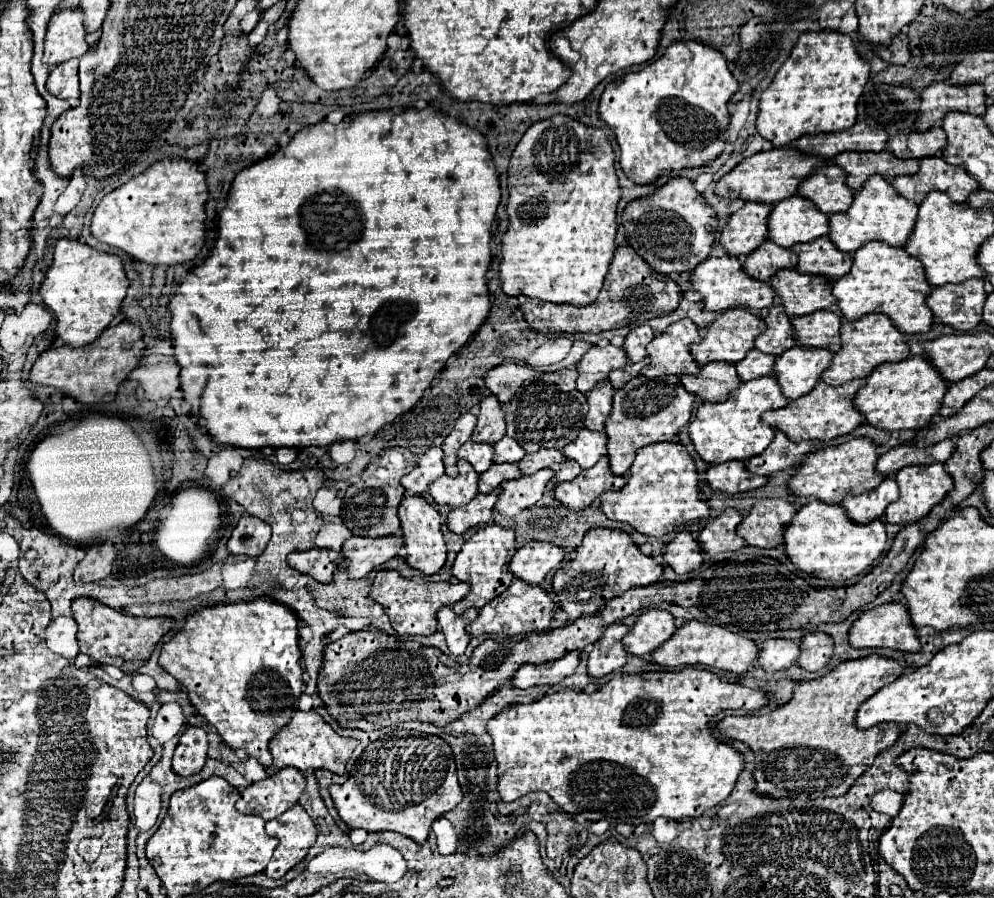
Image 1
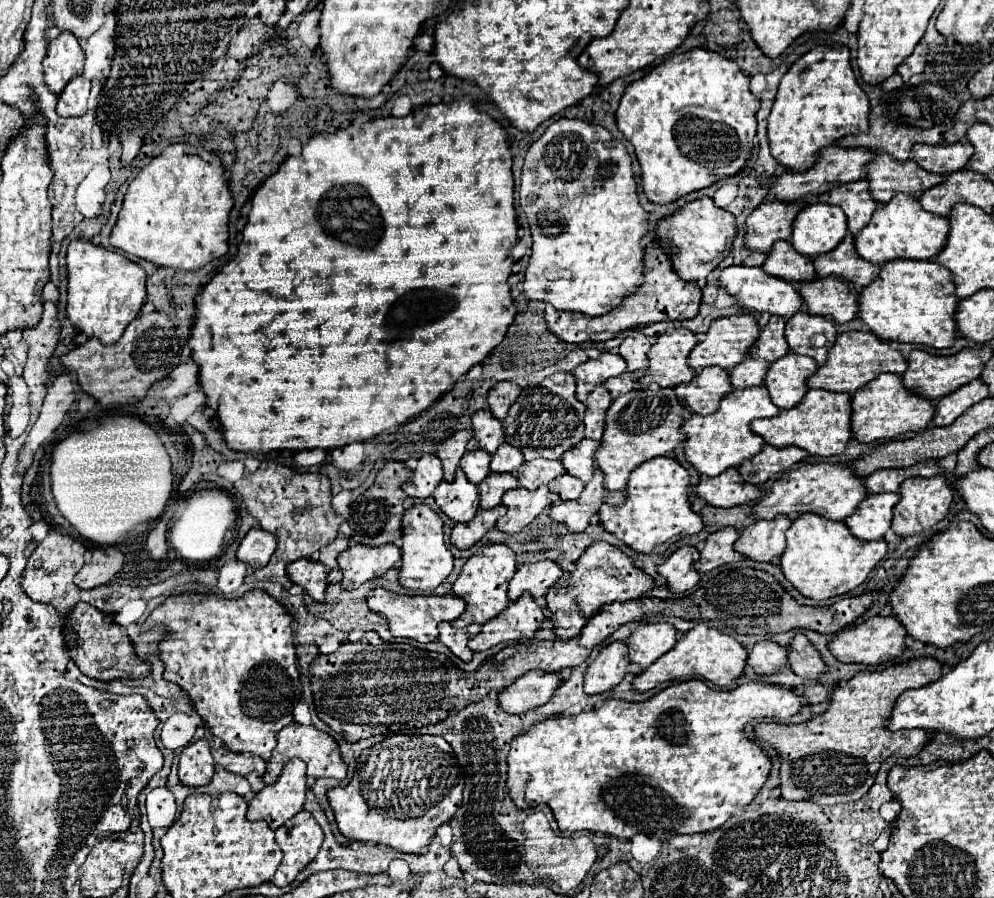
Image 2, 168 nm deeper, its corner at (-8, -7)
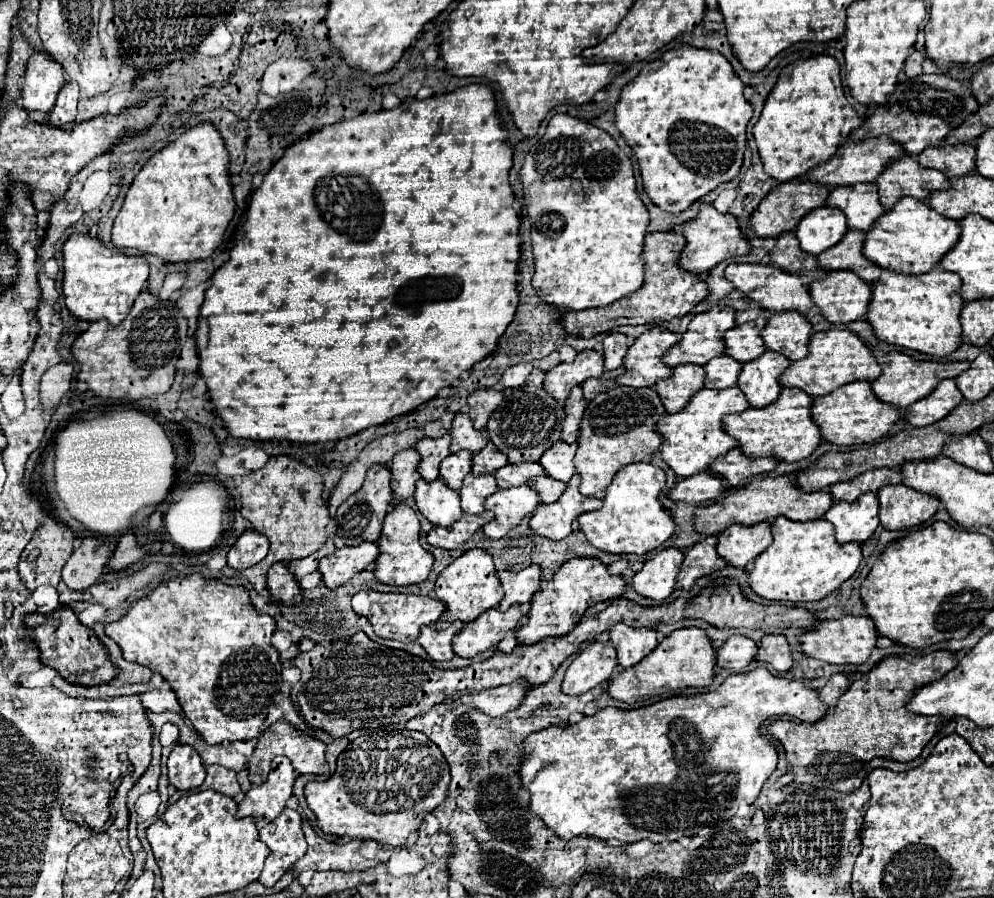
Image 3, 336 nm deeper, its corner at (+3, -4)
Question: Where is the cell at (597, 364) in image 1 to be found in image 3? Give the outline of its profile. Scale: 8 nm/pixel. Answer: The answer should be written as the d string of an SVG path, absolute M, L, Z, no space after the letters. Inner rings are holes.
M595 350L577 352L571 364L557 364L545 374L543 388L559 402L567 398L573 386L583 384L587 378L599 378L603 374L603 354Z

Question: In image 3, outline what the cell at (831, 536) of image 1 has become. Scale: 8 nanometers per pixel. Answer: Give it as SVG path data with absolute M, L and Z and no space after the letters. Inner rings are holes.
M779 516L773 520L771 532L773 544L755 558L747 578L751 590L765 600L821 600L851 578L861 562L861 546L857 542L835 542L833 526L823 518L811 522L791 522Z

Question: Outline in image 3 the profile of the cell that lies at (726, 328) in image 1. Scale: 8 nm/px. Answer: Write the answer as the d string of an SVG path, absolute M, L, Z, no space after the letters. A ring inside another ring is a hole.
M713 308L709 312L697 314L683 338L663 354L663 362L671 368L679 364L699 364L705 366L711 358L721 356L723 334L735 326L735 310Z

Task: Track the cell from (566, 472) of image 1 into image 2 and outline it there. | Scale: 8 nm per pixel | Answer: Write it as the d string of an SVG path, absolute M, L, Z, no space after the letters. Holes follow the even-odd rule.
M566 473L566 475L560 475L554 481L550 481L548 487L550 487L550 491L558 493L562 499L578 499L578 495L584 489L584 483L578 481L578 477Z

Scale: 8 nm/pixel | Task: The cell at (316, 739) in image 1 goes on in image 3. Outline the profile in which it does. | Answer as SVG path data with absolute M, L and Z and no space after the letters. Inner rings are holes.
M279 720L275 724L271 724L257 740L257 746L251 754L251 758L247 760L247 770L249 770L249 780L251 784L263 784L267 780L267 774L269 774L269 766L271 766L271 760L275 756L287 756L293 764L293 768L299 772L299 774L329 774L329 766L327 766L327 760L325 760L325 744L321 740L315 740L307 734L301 734L297 732L289 722L285 720Z

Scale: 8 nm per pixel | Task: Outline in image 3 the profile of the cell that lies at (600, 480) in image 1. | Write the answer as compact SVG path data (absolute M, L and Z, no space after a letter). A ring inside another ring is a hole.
M575 474L569 482L561 498L553 504L539 504L529 520L529 528L543 538L563 540L573 532L573 522L579 514L593 512L601 508L599 498L583 498L579 494L579 476Z

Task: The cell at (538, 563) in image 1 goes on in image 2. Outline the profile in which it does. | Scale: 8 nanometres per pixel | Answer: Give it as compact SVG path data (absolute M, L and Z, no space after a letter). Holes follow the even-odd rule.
M544 559L538 563L522 563L518 565L510 587L508 587L508 597L514 601L522 593L530 593L532 597L544 595L558 579L562 577L562 569L556 561Z

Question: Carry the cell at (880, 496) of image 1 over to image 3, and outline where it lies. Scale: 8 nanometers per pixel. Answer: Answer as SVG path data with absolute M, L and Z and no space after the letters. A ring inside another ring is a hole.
M865 492L855 502L833 502L823 516L835 526L837 542L865 542L879 526L879 502L875 494Z

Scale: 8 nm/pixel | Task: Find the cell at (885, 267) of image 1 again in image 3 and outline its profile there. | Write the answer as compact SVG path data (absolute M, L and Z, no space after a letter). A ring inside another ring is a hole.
M933 268L929 274L905 276L893 270L883 270L881 280L873 284L873 300L869 304L867 318L875 328L875 334L885 342L945 358L963 342L959 324L963 304L961 278L955 272Z

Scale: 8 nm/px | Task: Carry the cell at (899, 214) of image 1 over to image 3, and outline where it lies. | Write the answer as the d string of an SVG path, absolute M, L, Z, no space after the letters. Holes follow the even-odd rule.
M907 196L901 198L889 212L885 212L879 222L867 232L863 252L871 262L877 262L877 266L881 268L915 276L931 272L941 262L941 258L957 244L959 236L959 222L935 212L927 202Z

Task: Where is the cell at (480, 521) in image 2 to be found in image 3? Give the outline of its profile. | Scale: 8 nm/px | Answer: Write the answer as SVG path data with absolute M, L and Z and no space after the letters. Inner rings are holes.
M483 512L479 516L469 516L463 514L457 522L453 522L447 528L431 528L431 532L427 534L427 542L431 546L437 548L445 548L445 550L453 550L459 548L463 542L467 542L483 524L491 522L493 514L491 512Z

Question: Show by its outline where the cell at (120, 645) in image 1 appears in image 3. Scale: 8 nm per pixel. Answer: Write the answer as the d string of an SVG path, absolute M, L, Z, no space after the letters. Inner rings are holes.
M61 606L51 614L31 612L25 616L25 628L31 630L27 638L31 638L37 644L41 664L55 668L57 674L63 676L65 680L77 680L79 686L97 686L111 682L113 676L117 674L117 668L111 664L101 640L93 634L91 628L83 626L77 620L71 608Z

